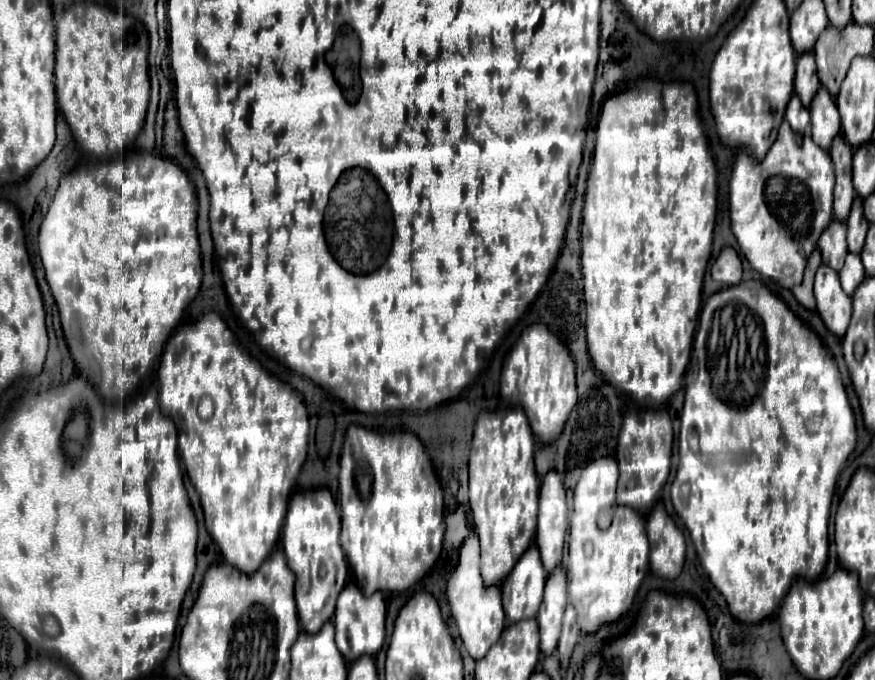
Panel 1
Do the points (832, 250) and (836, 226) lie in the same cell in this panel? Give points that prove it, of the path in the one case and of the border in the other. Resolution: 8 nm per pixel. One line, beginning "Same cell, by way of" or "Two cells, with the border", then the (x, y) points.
Same cell, by way of (836, 250)

